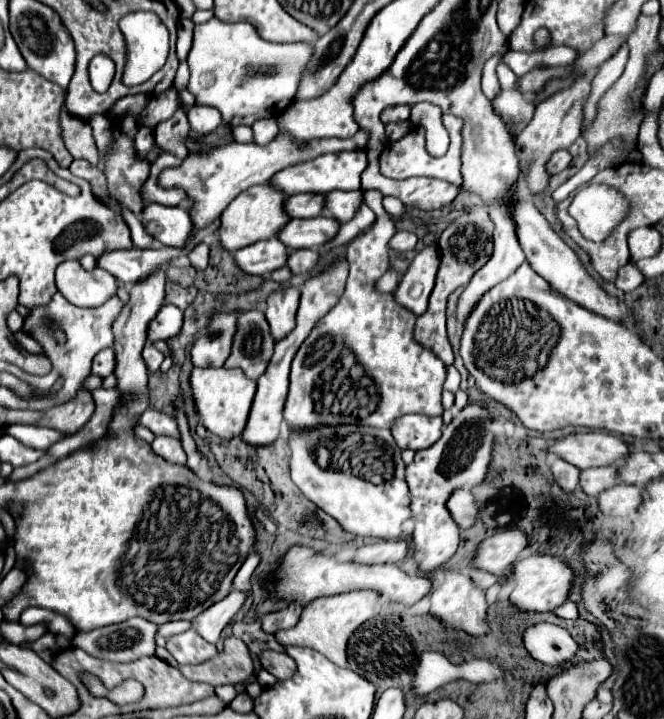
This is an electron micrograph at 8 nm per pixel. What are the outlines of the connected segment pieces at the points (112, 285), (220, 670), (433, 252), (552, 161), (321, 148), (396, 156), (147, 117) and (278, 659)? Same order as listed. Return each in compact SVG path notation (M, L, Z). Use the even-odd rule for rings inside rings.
M65 261L57 267L57 289L73 305L99 307L117 295L119 285L117 279L101 267L85 271L79 261Z
M229 637L224 641L223 651L213 659L201 665L181 665L179 671L189 681L201 681L219 687L237 685L251 679L255 675L255 665L249 647L237 637Z
M427 245L413 259L409 271L403 275L401 283L393 291L393 299L399 305L407 307L417 317L423 315L427 311L437 267L439 267L439 251L435 245Z
M559 149L559 151L555 151L555 153L549 157L549 161L545 163L545 171L547 171L549 175L561 173L561 171L565 171L565 169L569 167L569 163L571 163L571 153L569 153L567 149Z
M359 131L355 137L351 139L319 139L311 145L295 145L295 141L289 135L279 133L275 137L275 141L271 141L269 145L257 145L257 143L231 143L225 147L215 147L209 151L197 151L187 155L187 159L183 161L181 167L175 169L165 169L159 175L159 185L162 187L183 187L187 197L193 201L193 207L189 209L193 225L195 227L205 227L209 225L217 215L221 215L221 211L245 189L265 183L269 181L277 171L307 161L307 159L315 159L319 155L325 153L337 153L337 151L353 151L353 149L365 149L367 145L367 131Z
M443 115L443 125L449 131L451 137L451 145L449 151L443 157L431 157L425 149L425 129L423 127L415 127L413 131L409 131L405 137L391 141L383 147L381 155L379 155L379 169L385 177L389 179L409 179L409 177L435 177L435 179L443 179L449 181L457 187L463 185L463 177L461 177L461 147L463 147L463 119L455 117L455 115Z
M167 89L165 93L151 97L149 105L147 105L147 107L143 109L143 113L141 113L141 121L143 121L143 125L147 125L147 127L153 129L159 121L169 119L177 109L187 111L187 107L183 107L183 105L177 101L177 91L175 91L175 89Z
M263 651L261 655L263 667L273 673L277 679L289 679L297 671L295 661L287 653L277 653L277 651Z

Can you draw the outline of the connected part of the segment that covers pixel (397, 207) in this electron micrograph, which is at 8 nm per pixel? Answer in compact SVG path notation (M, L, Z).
M385 197L385 199L383 199L383 205L385 205L385 209L387 209L393 217L403 217L403 215L409 213L409 207L407 207L405 203L401 203L399 199L395 199L395 197Z

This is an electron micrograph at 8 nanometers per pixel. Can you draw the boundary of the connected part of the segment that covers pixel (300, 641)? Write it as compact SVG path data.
M369 589L349 591L349 593L333 595L333 597L315 599L307 607L303 607L301 621L297 623L297 627L277 631L275 637L283 647L289 647L289 645L309 647L309 649L323 653L325 657L329 657L339 667L347 667L349 665L347 663L347 641L361 623L375 617L375 613L377 613L375 609L379 605L379 599L381 599L381 595L377 591L369 591Z

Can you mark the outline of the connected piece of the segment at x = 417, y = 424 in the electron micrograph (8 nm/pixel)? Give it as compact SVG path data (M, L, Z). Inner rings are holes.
M409 413L395 419L391 433L401 449L419 451L431 447L441 437L441 427L443 427L443 417Z

